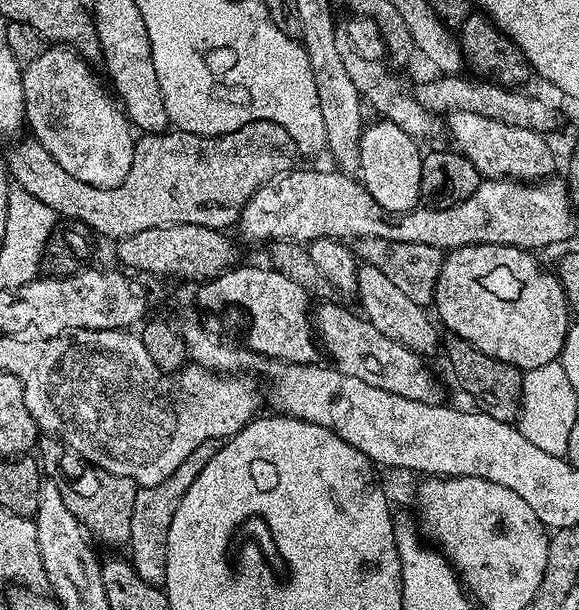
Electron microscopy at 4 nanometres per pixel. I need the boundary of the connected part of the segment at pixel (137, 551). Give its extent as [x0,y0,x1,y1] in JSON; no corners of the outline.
[127,439,220,588]

